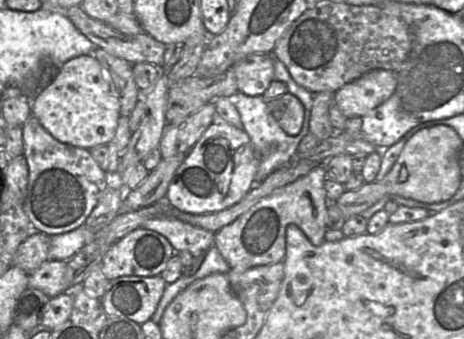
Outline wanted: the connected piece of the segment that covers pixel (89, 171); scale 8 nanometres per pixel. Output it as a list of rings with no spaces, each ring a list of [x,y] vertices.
[[[32,114],[22,126],[22,135],[28,165],[23,209],[32,229],[51,237],[81,227],[112,183],[110,175],[98,165],[90,150],[59,142]]]

